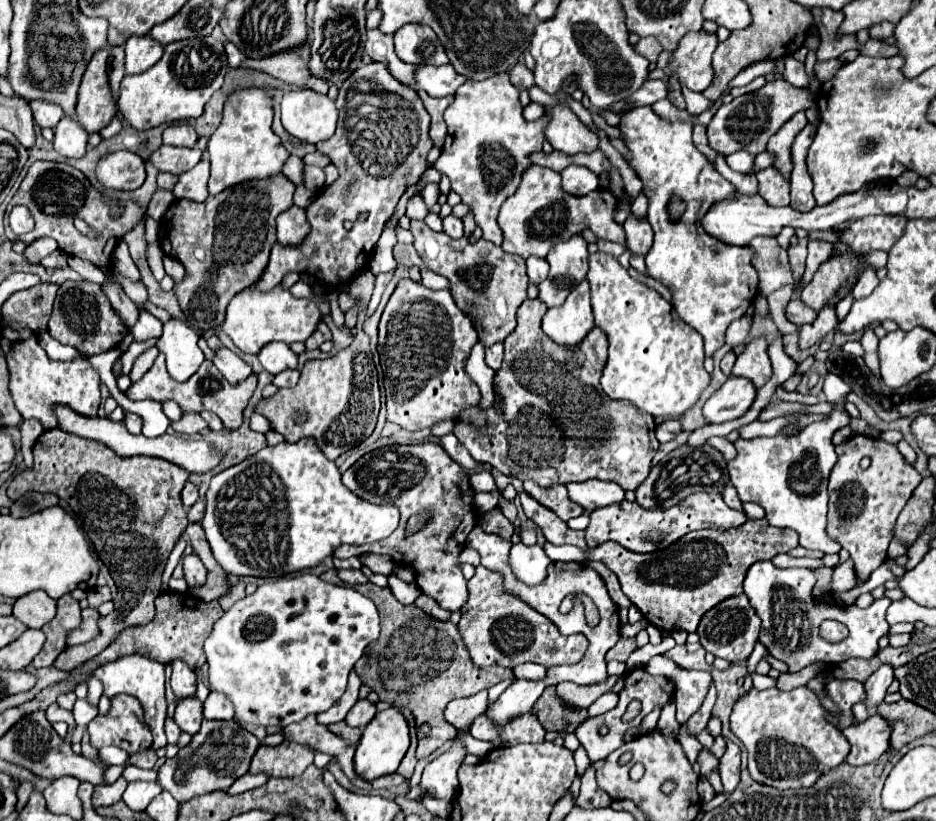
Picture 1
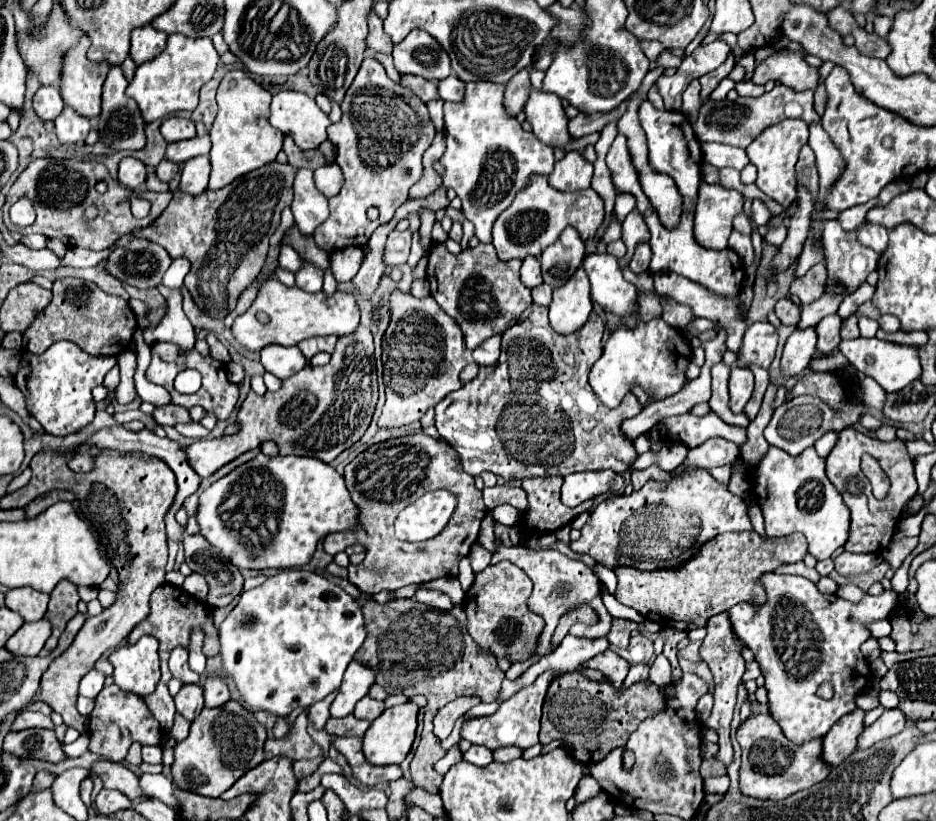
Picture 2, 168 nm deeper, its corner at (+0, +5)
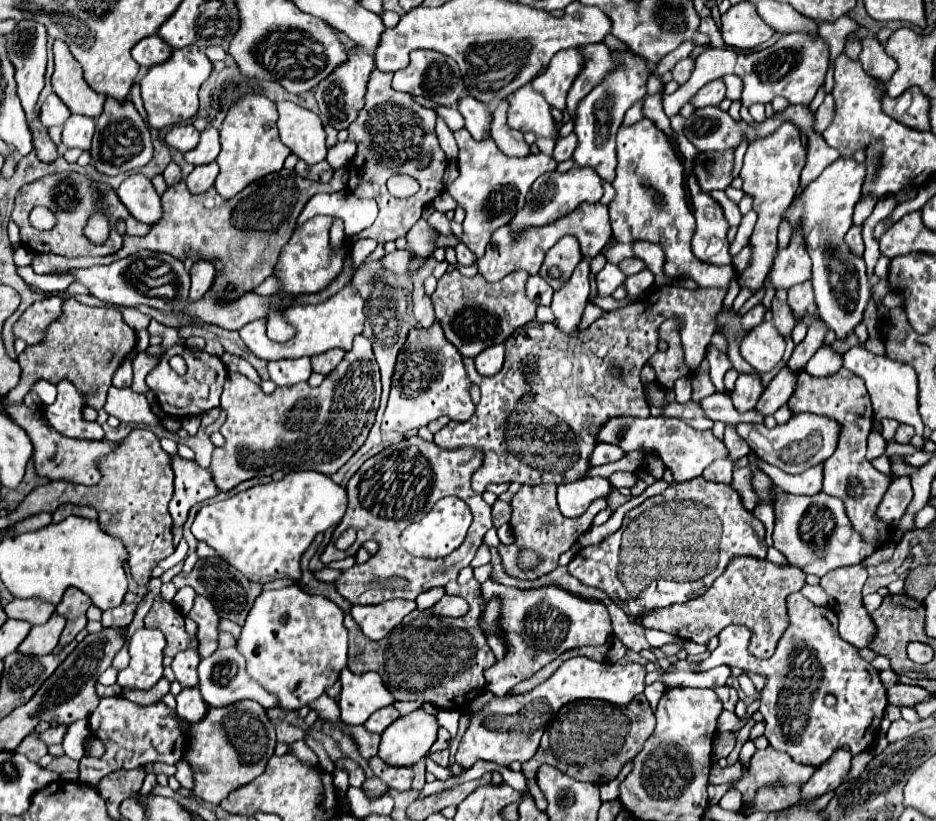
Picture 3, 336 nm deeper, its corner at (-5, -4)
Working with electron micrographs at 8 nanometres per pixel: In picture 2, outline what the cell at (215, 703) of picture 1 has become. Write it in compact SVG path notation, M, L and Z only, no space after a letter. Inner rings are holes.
M210 675L204 683L204 705L206 707L220 707L230 701L230 691L220 677Z

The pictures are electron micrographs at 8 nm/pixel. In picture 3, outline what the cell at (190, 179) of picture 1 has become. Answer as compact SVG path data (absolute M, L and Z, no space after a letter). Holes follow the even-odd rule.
M215 162L203 164L203 166L195 166L195 170L185 178L185 184L187 184L191 194L201 194L209 186L213 186L217 174L219 174L219 166Z

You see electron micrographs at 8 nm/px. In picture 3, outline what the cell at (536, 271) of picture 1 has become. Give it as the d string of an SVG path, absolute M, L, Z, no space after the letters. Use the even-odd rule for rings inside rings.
M535 274L535 276L529 276L529 280L527 280L527 296L535 304L551 304L553 288L549 288L549 284L541 276Z

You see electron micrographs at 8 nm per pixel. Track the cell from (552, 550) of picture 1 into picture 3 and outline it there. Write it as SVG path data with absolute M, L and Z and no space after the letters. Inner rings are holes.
M645 630L645 636L647 636L647 640L653 648L663 648L663 646L669 646L669 644L683 644L685 642L679 636L665 634L665 632L659 632L659 630Z

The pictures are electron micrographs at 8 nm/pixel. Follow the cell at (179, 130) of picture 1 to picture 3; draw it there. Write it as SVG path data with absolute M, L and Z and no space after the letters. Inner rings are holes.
M187 124L187 126L173 126L167 132L165 142L169 146L177 148L179 152L189 152L189 150L193 150L199 144L199 132L191 124Z

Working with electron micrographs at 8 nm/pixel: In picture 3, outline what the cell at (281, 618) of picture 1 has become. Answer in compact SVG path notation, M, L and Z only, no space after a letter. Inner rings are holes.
M299 586L263 590L247 616L237 648L245 654L249 676L277 694L283 710L299 710L319 698L347 666L343 612L331 600L309 596Z

